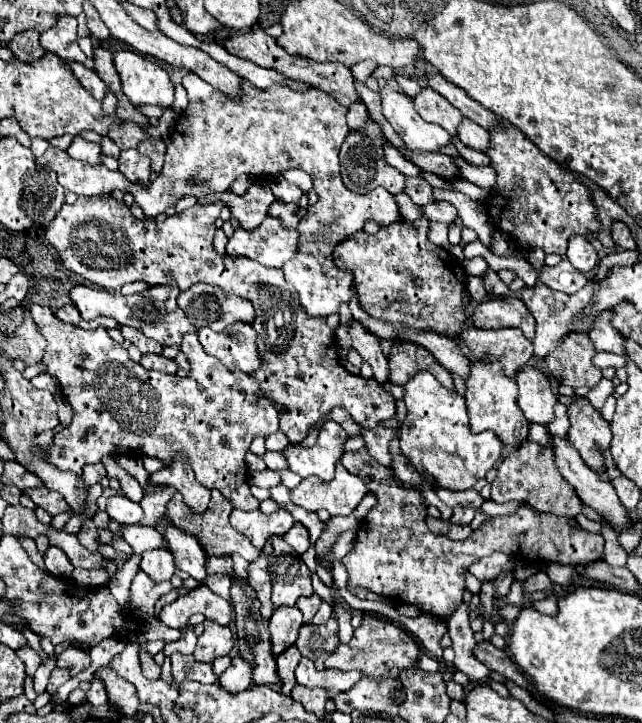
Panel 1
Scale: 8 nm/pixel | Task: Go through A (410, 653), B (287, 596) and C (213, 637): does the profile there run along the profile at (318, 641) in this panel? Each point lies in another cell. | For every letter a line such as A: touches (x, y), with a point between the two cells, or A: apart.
A: touches (332, 650)
B: apart
C: apart

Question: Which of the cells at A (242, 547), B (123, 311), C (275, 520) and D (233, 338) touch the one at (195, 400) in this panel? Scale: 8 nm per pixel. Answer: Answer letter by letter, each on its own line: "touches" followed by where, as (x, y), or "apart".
A: touches (224, 497)
B: touches (186, 333)
C: touches (244, 510)
D: touches (217, 359)

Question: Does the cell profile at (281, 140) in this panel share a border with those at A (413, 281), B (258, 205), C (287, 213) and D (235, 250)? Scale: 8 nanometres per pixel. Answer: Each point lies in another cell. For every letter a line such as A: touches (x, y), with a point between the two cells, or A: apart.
A: touches (339, 267)
B: touches (261, 178)
C: touches (302, 218)
D: touches (296, 249)

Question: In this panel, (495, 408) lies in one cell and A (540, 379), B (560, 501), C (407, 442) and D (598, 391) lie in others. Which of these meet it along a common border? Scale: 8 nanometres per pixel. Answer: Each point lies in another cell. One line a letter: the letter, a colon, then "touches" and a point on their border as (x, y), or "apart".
A: touches (517, 402)
B: touches (517, 445)
C: touches (481, 431)
D: apart

